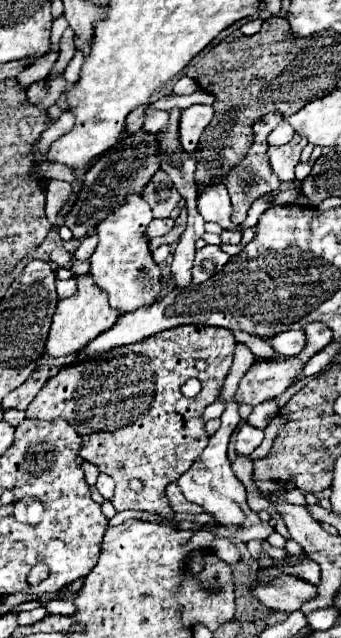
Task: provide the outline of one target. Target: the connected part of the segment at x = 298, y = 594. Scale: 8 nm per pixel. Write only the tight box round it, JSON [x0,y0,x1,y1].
[251,576,317,612]

